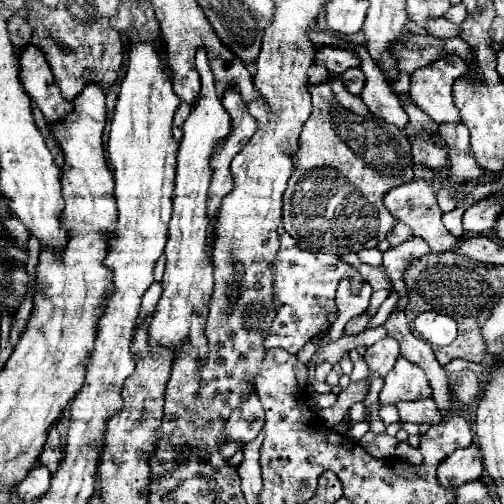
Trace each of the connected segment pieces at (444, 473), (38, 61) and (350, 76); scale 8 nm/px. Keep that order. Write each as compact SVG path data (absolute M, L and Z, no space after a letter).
M472 443L466 449L456 449L452 455L446 457L446 461L438 465L440 485L452 489L454 493L460 485L476 481L480 477L482 477L482 453L476 447L476 443Z
M26 45L20 51L20 79L48 123L58 121L72 111L72 103L62 97L60 87L52 79L48 59L34 45Z
M348 69L344 75L342 75L342 81L344 81L344 87L354 93L354 95L360 95L362 87L364 87L364 73L360 69Z

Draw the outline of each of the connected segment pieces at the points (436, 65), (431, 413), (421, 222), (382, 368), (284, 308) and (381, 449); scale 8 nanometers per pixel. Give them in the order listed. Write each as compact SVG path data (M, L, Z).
M444 55L412 73L408 93L436 123L460 121L458 109L452 101L452 83L464 73L468 73L466 61L452 61L452 55Z
M432 397L424 401L400 401L396 403L396 407L398 407L402 423L432 423L434 425L434 423L440 423L442 419Z
M410 181L410 183L390 189L384 197L384 205L394 215L396 221L402 221L412 229L412 235L426 239L426 243L430 245L430 251L444 253L444 251L450 251L458 243L458 239L452 237L448 229L442 225L442 211L436 203L436 195L428 181Z
M386 337L386 339L374 343L372 347L366 349L364 361L370 365L368 369L370 369L372 373L378 373L380 377L386 377L386 375L392 371L398 355L400 355L400 345L398 345L398 341L392 339L392 337Z
M280 229L280 253L278 259L274 261L276 269L276 279L274 279L274 295L276 295L276 309L278 317L272 323L270 335L264 339L264 347L280 347L286 349L288 353L298 353L304 343L308 343L312 337L318 333L330 329L330 325L336 321L336 287L338 281L348 277L352 279L352 291L356 293L358 287L362 285L362 277L348 265L344 263L338 255L332 253L308 253L296 247L294 239Z
M368 431L368 433L358 441L358 445L360 445L366 453L370 453L370 455L374 455L374 457L380 457L380 459L394 457L396 443L398 443L396 437L390 437L390 435L386 435L386 433L374 435L372 431Z

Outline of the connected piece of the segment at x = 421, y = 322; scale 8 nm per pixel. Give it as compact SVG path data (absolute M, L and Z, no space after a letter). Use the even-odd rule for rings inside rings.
M420 313L414 321L416 331L432 345L444 347L456 339L456 321L438 313Z

